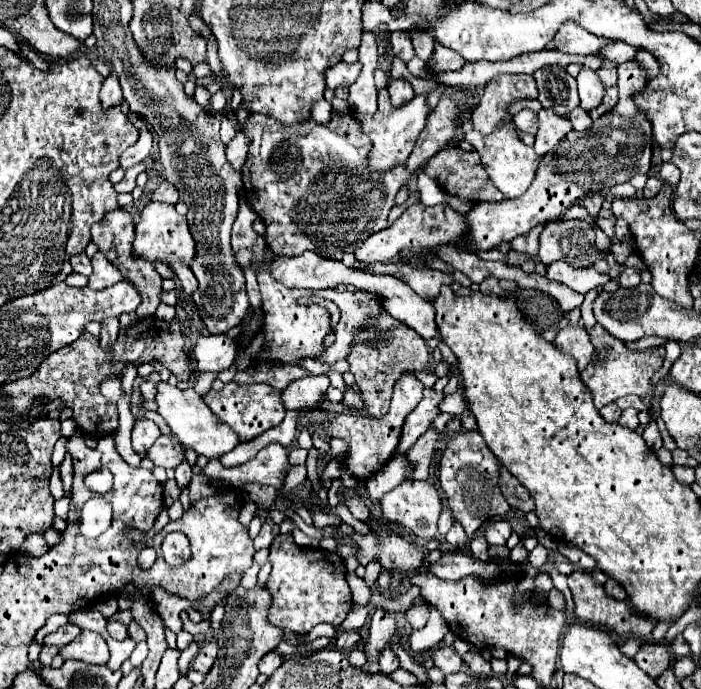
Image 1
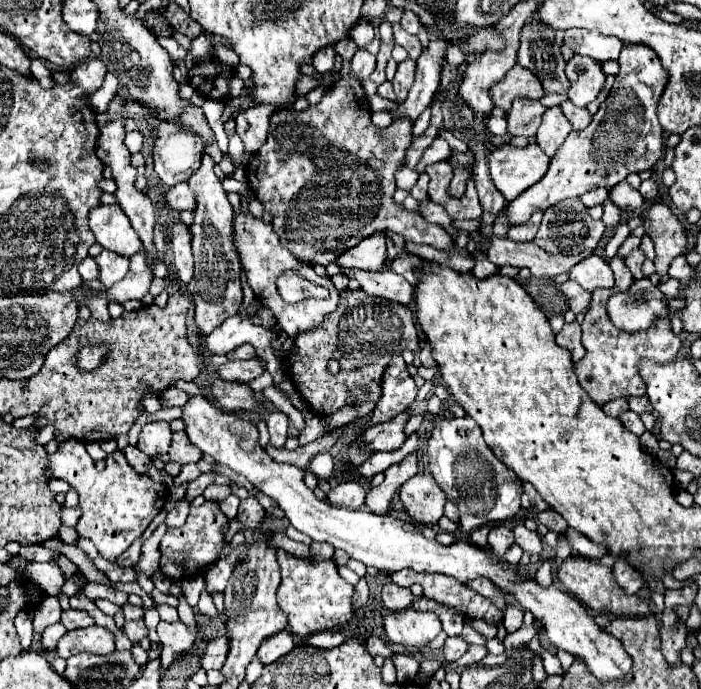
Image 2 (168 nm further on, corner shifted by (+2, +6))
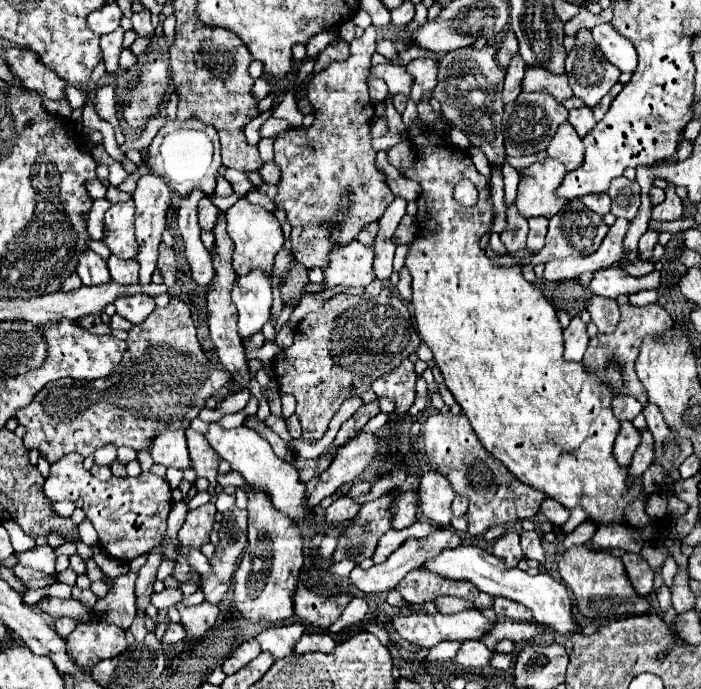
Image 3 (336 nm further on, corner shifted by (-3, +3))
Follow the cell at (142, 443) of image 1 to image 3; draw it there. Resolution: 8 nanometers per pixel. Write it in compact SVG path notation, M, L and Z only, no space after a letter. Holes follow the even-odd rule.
M165 430L157 438L153 438L151 456L153 456L153 462L163 464L167 468L169 466L179 468L179 470L189 468L191 460L189 460L183 430Z

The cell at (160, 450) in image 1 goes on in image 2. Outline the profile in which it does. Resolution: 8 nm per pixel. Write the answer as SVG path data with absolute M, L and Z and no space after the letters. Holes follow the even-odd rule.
M186 431L174 433L174 439L172 439L168 455L170 455L170 461L176 461L180 465L198 463L202 459L202 451L196 445L190 443L190 439L186 437Z

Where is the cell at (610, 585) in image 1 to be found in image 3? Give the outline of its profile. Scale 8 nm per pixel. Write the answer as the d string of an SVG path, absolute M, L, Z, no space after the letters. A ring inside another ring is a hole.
M625 554L623 556L625 572L637 590L639 596L649 596L653 590L653 570L647 566L641 554Z

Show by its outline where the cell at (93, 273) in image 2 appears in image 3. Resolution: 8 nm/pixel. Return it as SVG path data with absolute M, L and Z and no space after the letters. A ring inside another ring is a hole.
M135 294L135 296L125 296L125 298L117 296L117 300L113 304L117 308L117 314L131 320L131 324L143 322L147 318L147 314L151 314L155 310L155 298L145 296L145 294Z

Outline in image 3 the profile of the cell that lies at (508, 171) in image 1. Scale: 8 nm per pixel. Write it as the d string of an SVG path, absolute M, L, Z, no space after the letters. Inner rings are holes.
M555 158L537 160L527 168L519 168L519 188L517 188L517 210L531 218L531 216L555 216L561 206L567 202L555 196L559 180L567 174L567 168L559 164Z

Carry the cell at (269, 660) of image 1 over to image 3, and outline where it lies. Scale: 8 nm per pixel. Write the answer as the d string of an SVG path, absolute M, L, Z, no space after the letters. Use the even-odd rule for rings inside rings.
M289 624L289 626L275 626L275 628L267 628L261 634L255 636L255 640L259 642L261 650L269 652L275 660L291 656L295 644L299 642L299 638L303 636L305 628L303 624Z

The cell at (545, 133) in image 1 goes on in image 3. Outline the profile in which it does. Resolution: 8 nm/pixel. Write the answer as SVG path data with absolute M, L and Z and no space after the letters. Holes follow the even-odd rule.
M569 122L559 124L555 136L549 140L547 154L565 164L567 170L579 166L583 162L583 142Z

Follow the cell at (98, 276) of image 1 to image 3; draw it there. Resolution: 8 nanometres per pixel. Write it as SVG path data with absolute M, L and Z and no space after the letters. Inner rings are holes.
M109 256L107 264L109 264L113 282L123 284L123 286L137 284L137 280L139 280L139 262L137 260L121 260L117 256Z

